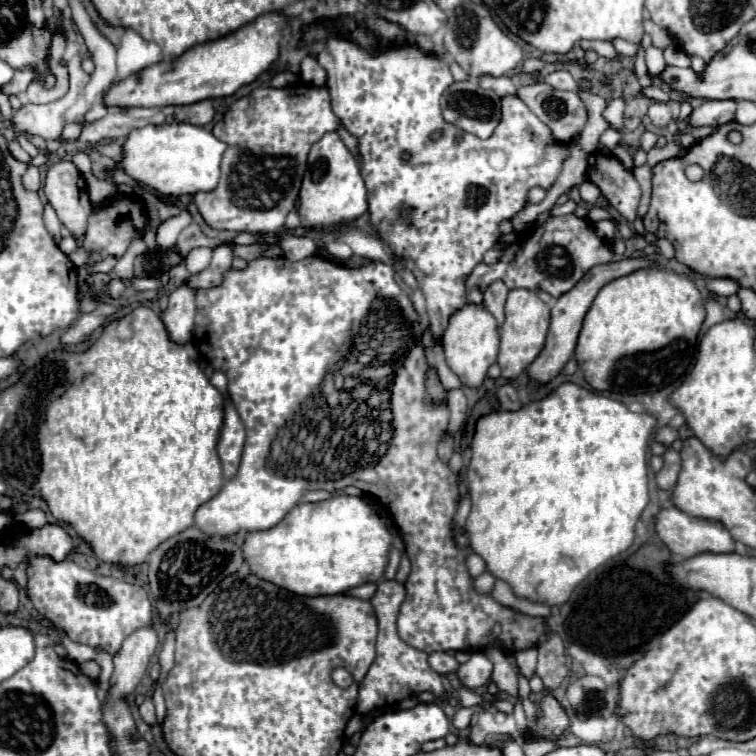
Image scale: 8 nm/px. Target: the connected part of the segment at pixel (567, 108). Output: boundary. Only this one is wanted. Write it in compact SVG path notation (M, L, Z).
M548 84L520 86L518 98L554 132L562 142L582 132L586 124L586 108L578 94L556 90Z

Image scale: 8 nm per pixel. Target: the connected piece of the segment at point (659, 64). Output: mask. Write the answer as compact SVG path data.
M650 46L646 50L646 64L648 64L648 70L652 74L660 74L660 70L664 70L664 66L668 66L664 62L664 56L662 56L662 50L656 48L656 46Z

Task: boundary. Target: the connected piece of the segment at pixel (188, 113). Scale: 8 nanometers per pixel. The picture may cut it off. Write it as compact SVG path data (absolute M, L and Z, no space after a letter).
M202 100L202 102L196 102L196 104L188 104L188 106L176 106L174 118L176 118L176 122L206 126L214 118L214 108L212 108L210 100Z

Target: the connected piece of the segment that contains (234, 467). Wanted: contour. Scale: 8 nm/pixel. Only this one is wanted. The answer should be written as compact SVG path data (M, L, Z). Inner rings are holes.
M226 400L224 428L222 428L220 442L218 442L218 456L220 456L222 468L224 468L224 480L226 482L230 478L234 478L234 474L238 472L242 448L244 448L244 426L242 426L240 416L236 414L232 402Z

